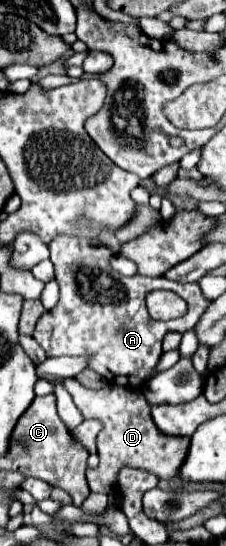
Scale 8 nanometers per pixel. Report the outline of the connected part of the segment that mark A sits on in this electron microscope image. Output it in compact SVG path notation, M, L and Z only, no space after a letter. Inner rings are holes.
M104 230L98 240L58 236L50 242L50 260L60 284L60 300L54 310L42 314L36 322L34 338L52 356L88 356L88 368L98 372L108 382L144 382L162 356L162 338L168 332L188 332L194 322L206 312L210 300L198 284L180 284L160 278L132 276L126 278L114 272L108 264L112 254L118 254L120 242L110 230ZM152 290L172 290L188 302L186 316L170 322L148 318L146 294Z

